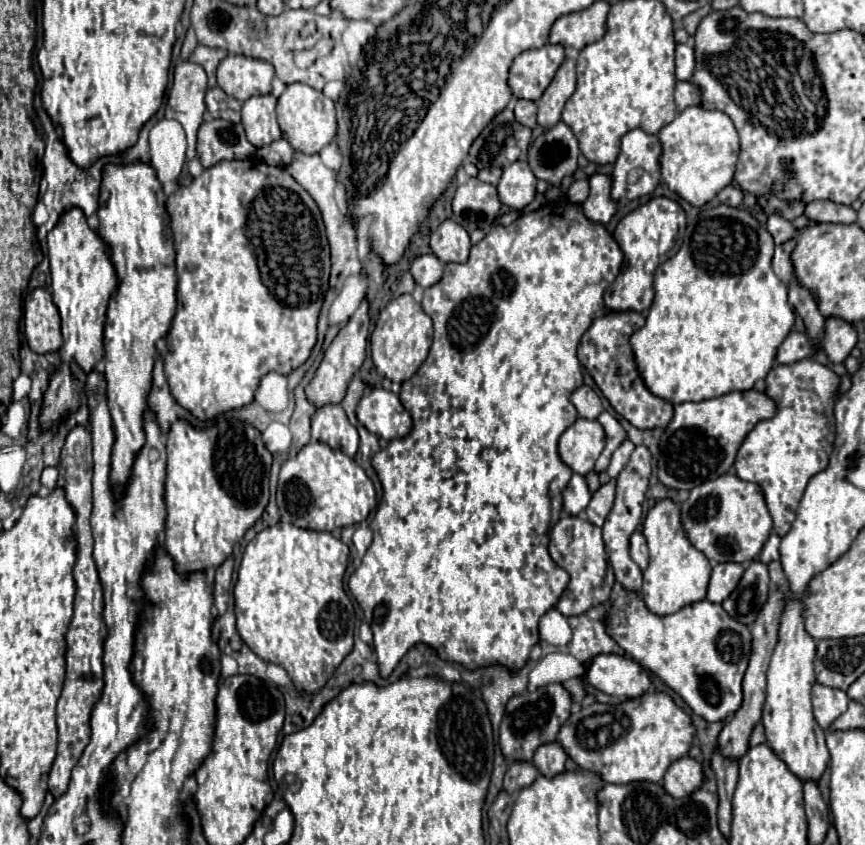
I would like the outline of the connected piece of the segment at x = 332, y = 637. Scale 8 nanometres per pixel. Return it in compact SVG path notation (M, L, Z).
M289 523L263 529L245 549L233 589L237 631L255 655L281 665L299 691L319 691L353 649L355 611L343 591L347 563L349 547L341 539Z

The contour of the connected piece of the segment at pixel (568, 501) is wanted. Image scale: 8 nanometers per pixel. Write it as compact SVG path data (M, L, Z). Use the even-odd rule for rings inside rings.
M573 475L569 485L563 491L563 509L569 515L579 515L591 501L591 493L587 489L583 475Z

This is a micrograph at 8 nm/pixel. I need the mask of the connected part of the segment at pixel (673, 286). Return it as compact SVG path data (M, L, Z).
M717 205L717 207L703 207L699 209L699 219L697 225L693 227L693 231L685 237L681 249L667 259L657 271L655 271L655 301L647 313L647 321L645 325L633 333L631 337L631 349L635 355L635 365L637 371L645 383L645 387L655 395L661 397L665 401L669 401L671 405L677 403L685 403L685 401L705 401L705 399L713 399L731 391L749 391L759 379L765 379L769 369L775 363L775 355L779 345L783 343L783 339L789 335L793 321L795 321L795 313L793 307L787 301L787 285L783 281L777 279L777 275L771 269L771 257L773 257L773 237L765 231L765 227L759 223L757 217L753 217L747 209L743 207L727 207L727 205Z

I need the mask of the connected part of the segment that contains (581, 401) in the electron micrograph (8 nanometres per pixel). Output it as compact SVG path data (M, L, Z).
M587 385L579 387L579 389L571 395L571 403L575 405L579 417L583 417L583 419L595 419L595 417L603 411L599 395L597 395L591 387L587 387Z

